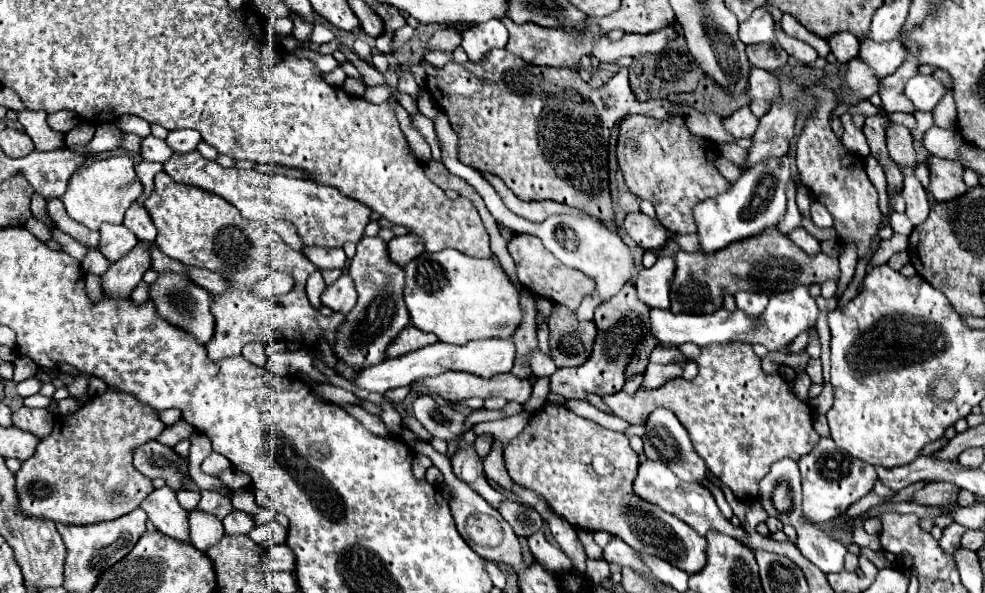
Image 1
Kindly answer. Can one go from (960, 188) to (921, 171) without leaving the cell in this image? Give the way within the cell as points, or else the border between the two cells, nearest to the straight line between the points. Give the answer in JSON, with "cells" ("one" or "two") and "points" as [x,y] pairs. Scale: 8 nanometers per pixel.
{"cells":"two","points":[[926,161],[928,163],[930,172],[929,191],[931,191],[931,194],[935,197],[935,200],[938,201]]}

